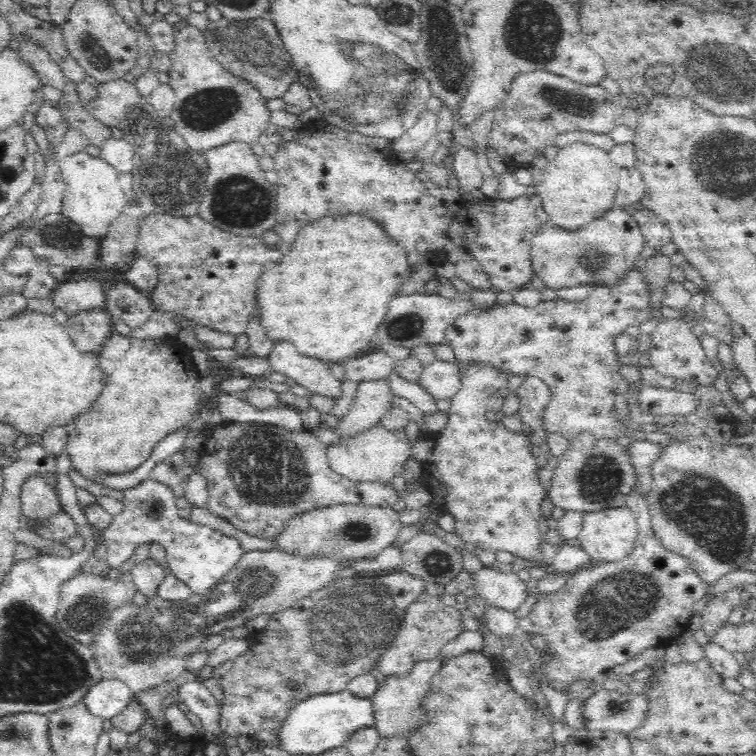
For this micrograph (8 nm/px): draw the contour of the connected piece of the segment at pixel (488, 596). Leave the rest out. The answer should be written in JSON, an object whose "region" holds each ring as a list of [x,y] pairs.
{"region":[[[482,564],[480,570],[469,573],[476,595],[482,596],[490,606],[515,612],[527,598],[527,582],[511,570],[502,572],[498,568]]]}

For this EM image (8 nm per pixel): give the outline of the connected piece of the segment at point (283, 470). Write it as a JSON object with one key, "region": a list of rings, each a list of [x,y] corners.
{"region":[[[226,421],[216,424],[198,453],[198,470],[208,481],[206,507],[250,536],[272,539],[294,514],[312,506],[342,502],[363,502],[392,507],[399,500],[392,485],[352,482],[336,474],[326,457],[327,446],[306,433],[271,424]]]}

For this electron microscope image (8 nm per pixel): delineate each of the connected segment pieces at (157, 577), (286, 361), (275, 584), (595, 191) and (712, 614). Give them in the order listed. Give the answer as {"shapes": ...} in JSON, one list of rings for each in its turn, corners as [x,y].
{"shapes":[[[[153,559],[135,564],[130,570],[132,582],[136,586],[138,594],[142,594],[146,600],[158,597],[160,586],[166,578],[168,570]]],[[[284,340],[275,342],[266,358],[271,363],[270,372],[283,373],[289,381],[328,399],[342,398],[342,380],[332,374],[330,365],[300,353],[294,342]]],[[[248,551],[240,562],[225,577],[214,584],[205,594],[193,593],[190,600],[210,598],[210,628],[206,636],[221,634],[228,628],[244,627],[244,624],[260,614],[272,615],[286,608],[294,607],[316,590],[334,581],[336,570],[342,566],[340,561],[330,559],[298,558],[280,551]]],[[[575,142],[561,147],[541,171],[542,180],[536,183],[536,193],[553,224],[566,230],[576,229],[587,222],[600,218],[612,209],[616,196],[616,164],[610,162],[609,151],[591,144]]],[[[733,588],[708,600],[706,608],[701,613],[701,622],[710,642],[714,642],[718,631],[728,624],[732,610],[740,605],[742,593],[742,588]]]]}

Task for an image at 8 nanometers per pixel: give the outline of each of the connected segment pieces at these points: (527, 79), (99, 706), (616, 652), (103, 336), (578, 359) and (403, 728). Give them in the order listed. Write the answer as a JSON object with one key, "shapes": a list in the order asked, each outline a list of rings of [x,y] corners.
{"shapes":[[[[546,71],[521,74],[514,79],[510,94],[494,108],[495,118],[486,137],[486,146],[496,150],[496,154],[504,158],[505,164],[532,162],[536,156],[543,154],[542,150],[546,146],[554,143],[554,137],[564,132],[588,130],[596,133],[610,133],[616,126],[622,124],[624,110],[618,101],[618,96],[606,90],[606,87],[600,83],[582,84]]],[[[108,678],[92,686],[83,699],[94,714],[113,719],[124,712],[134,698],[135,693],[123,680]]],[[[636,478],[636,484],[632,486],[632,490],[624,496],[624,505],[630,507],[634,516],[637,520],[637,525],[639,526],[639,535],[634,547],[634,550],[626,557],[622,558],[622,560],[616,562],[601,562],[601,563],[591,563],[587,569],[580,569],[577,571],[572,571],[570,573],[570,578],[566,580],[566,584],[562,586],[557,592],[554,593],[539,593],[537,595],[536,604],[533,605],[531,611],[524,616],[520,617],[517,622],[517,626],[528,632],[539,632],[543,634],[549,641],[551,650],[557,654],[557,659],[555,661],[544,662],[544,672],[546,674],[546,678],[549,681],[550,686],[554,689],[562,688],[562,686],[566,686],[568,682],[574,682],[581,679],[594,679],[600,673],[604,673],[613,669],[616,665],[625,665],[630,662],[633,658],[636,658],[640,653],[643,653],[646,649],[649,649],[655,653],[661,653],[667,646],[670,646],[672,643],[676,643],[678,638],[682,636],[684,633],[690,632],[690,620],[692,620],[692,616],[694,616],[694,604],[699,599],[705,598],[706,584],[700,575],[697,573],[697,570],[690,564],[689,558],[682,556],[682,554],[678,554],[673,550],[668,550],[661,541],[661,538],[654,532],[652,526],[652,517],[649,507],[649,502],[646,500],[646,496],[642,496],[640,492],[638,492],[639,482]]],[[[104,309],[82,311],[63,323],[71,342],[82,353],[100,352],[112,329],[112,317]]],[[[641,269],[630,271],[625,281],[616,288],[593,287],[592,292],[581,301],[565,301],[557,298],[554,301],[540,301],[534,308],[522,307],[514,302],[504,306],[495,305],[488,310],[473,308],[456,318],[446,330],[445,343],[455,352],[464,369],[473,361],[486,361],[499,366],[500,369],[512,371],[513,379],[520,380],[526,375],[538,376],[552,389],[552,400],[545,410],[542,426],[549,432],[558,432],[570,439],[578,432],[589,430],[593,436],[607,436],[626,447],[633,438],[627,438],[625,431],[630,428],[622,426],[614,414],[614,399],[622,377],[620,364],[615,356],[615,338],[631,325],[640,325],[651,319],[653,309],[650,304],[648,283]]],[[[418,660],[412,664],[412,668],[406,674],[386,674],[383,682],[378,682],[378,688],[372,696],[372,714],[374,724],[381,737],[398,736],[404,737],[414,726],[418,726],[422,713],[418,709],[418,704],[422,696],[426,694],[430,680],[440,670],[444,661],[438,660]]]]}

